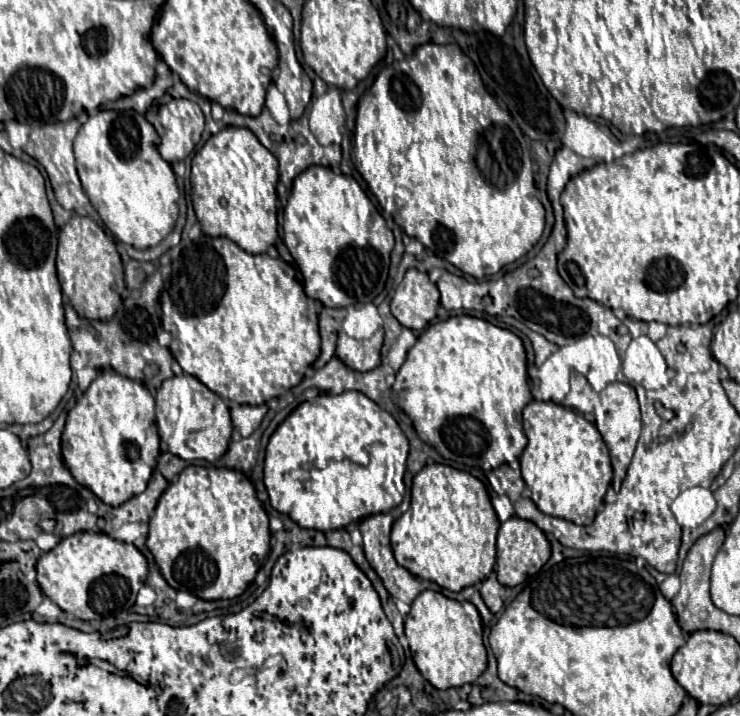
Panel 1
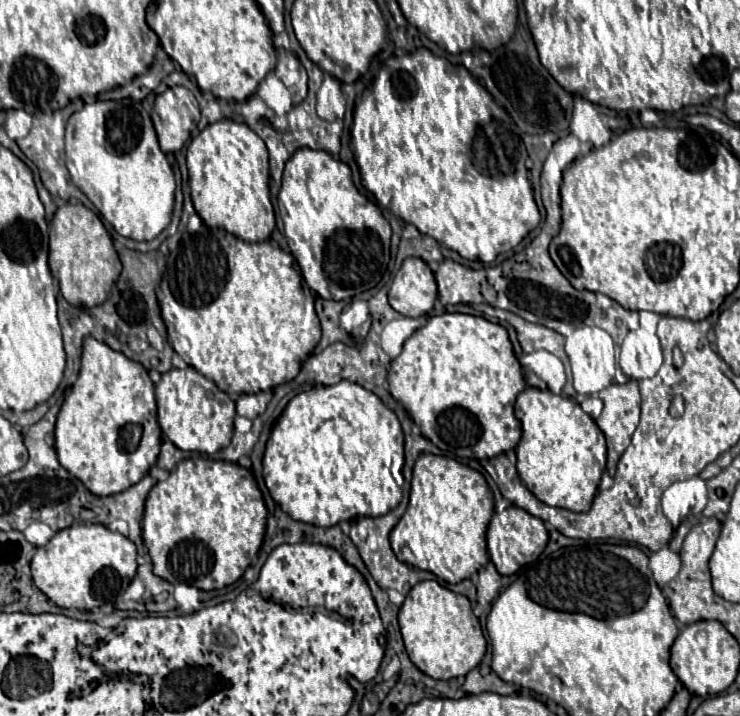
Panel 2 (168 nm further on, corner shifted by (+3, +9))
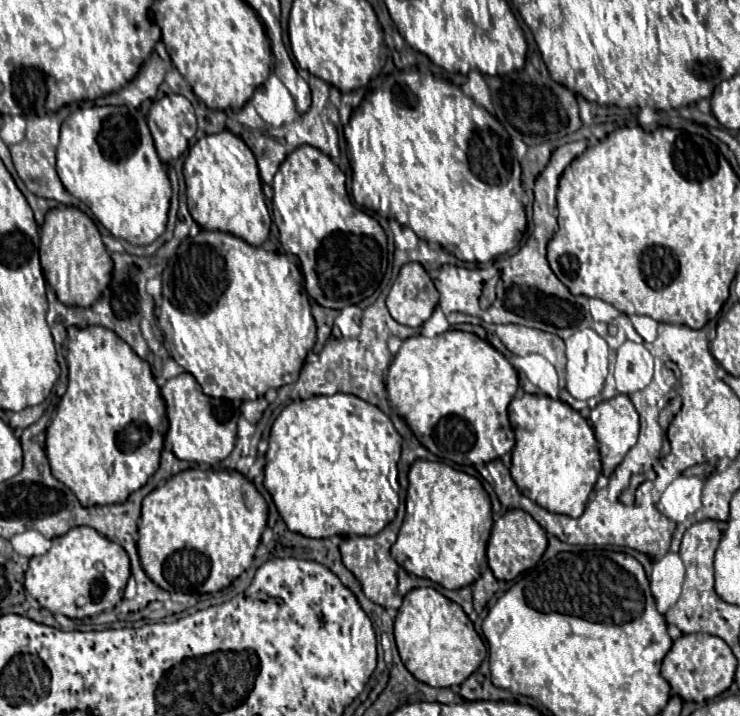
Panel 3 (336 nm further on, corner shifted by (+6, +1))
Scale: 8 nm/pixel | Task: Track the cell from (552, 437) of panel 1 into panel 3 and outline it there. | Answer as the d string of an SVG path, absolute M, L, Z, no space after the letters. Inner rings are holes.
M528 393L512 399L508 415L516 435L510 471L518 489L550 513L580 517L602 467L598 443L588 419L560 399Z

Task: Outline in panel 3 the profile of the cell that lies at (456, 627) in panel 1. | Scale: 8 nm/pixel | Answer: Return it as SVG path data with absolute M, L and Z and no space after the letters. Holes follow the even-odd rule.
M434 587L412 589L404 597L394 621L394 637L406 669L418 681L430 687L460 685L480 667L482 659L486 657L486 645L476 633L474 625L470 629L468 615L460 605L446 599Z

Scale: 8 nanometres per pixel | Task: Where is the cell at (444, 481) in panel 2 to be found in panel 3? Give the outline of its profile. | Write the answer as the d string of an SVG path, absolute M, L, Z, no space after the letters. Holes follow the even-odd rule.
M414 461L406 495L406 517L392 557L408 573L426 577L444 589L472 585L486 569L486 543L492 527L492 505L482 483L446 463Z

